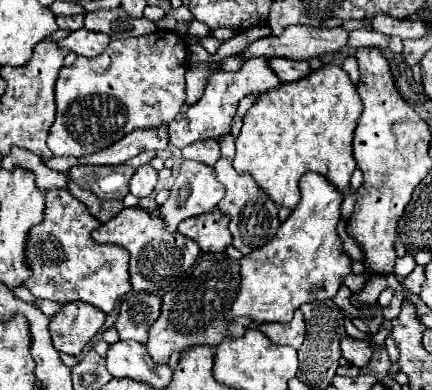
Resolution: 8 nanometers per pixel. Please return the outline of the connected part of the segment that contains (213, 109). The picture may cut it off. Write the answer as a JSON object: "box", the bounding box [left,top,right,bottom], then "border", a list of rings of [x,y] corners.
{"box":[168,57,282,149],"border":[[[250,57],[244,59],[244,65],[238,71],[216,71],[208,77],[206,89],[202,93],[202,97],[198,99],[198,103],[190,105],[190,109],[186,113],[182,113],[180,119],[174,119],[168,125],[168,135],[170,135],[170,143],[178,149],[196,143],[198,139],[220,139],[224,135],[230,133],[232,123],[234,123],[234,115],[236,115],[236,107],[240,103],[240,99],[244,99],[246,95],[264,95],[270,89],[278,89],[282,85],[282,81],[276,77],[276,73],[272,73],[272,67],[268,65],[268,57]]]}

